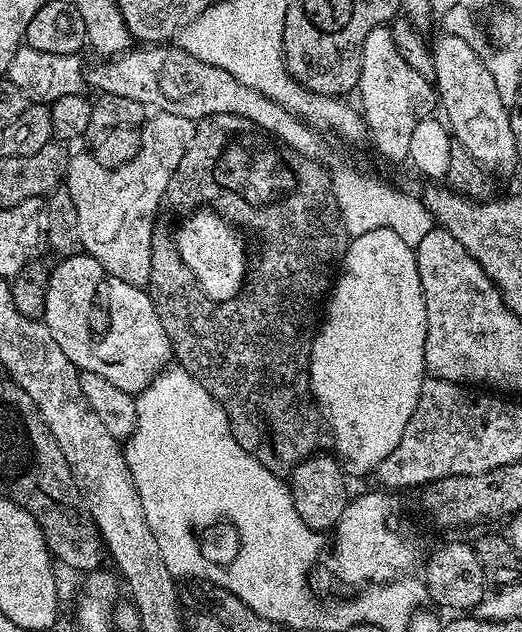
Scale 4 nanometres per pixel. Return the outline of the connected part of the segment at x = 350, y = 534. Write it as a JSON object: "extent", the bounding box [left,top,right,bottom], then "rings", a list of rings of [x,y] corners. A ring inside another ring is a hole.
{"extent":[333,490,417,588],"rings":[[[369,490],[350,497],[343,516],[339,516],[333,538],[333,570],[341,582],[352,588],[392,582],[402,577],[417,562],[417,534],[405,519],[405,510],[396,493]]]}

